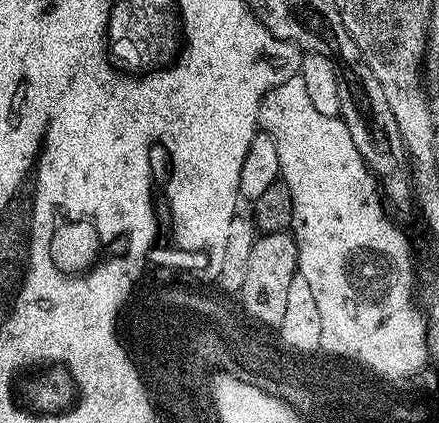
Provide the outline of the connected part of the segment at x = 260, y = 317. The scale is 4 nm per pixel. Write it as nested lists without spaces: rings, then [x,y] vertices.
[[[291,231],[278,233],[264,232],[257,235],[254,250],[250,250],[250,263],[246,266],[246,279],[238,293],[238,299],[253,316],[257,325],[278,330],[282,326],[282,317],[286,315],[286,302],[290,291],[290,282],[300,270],[300,250],[295,235]]]

